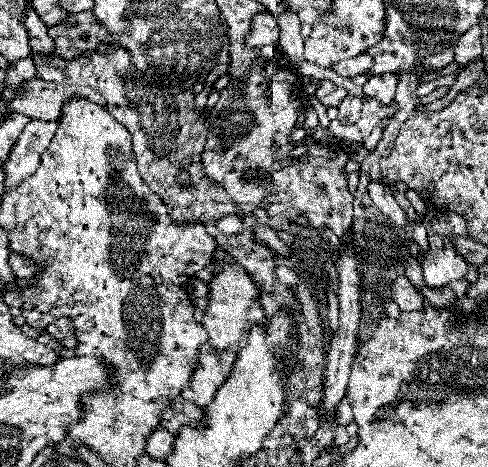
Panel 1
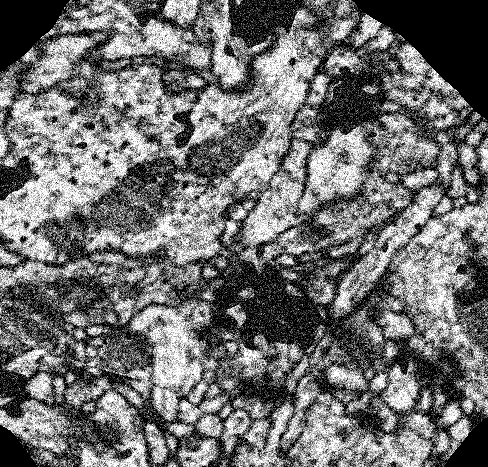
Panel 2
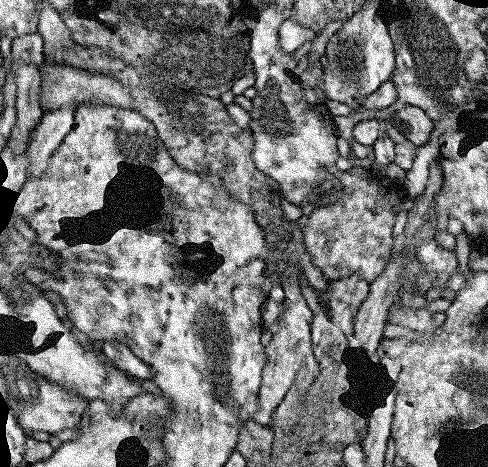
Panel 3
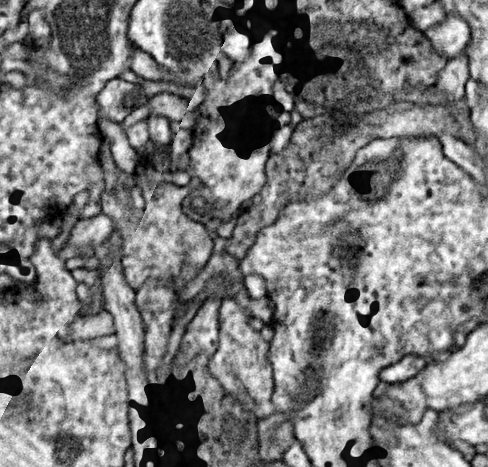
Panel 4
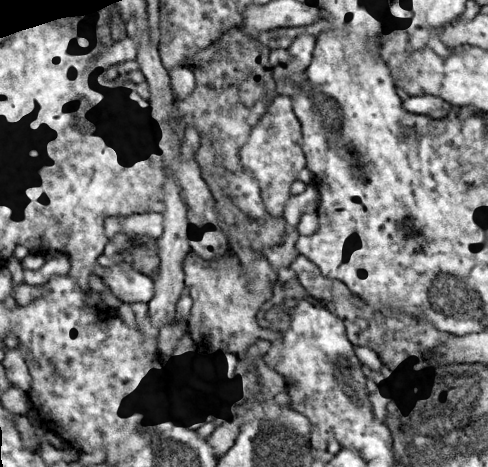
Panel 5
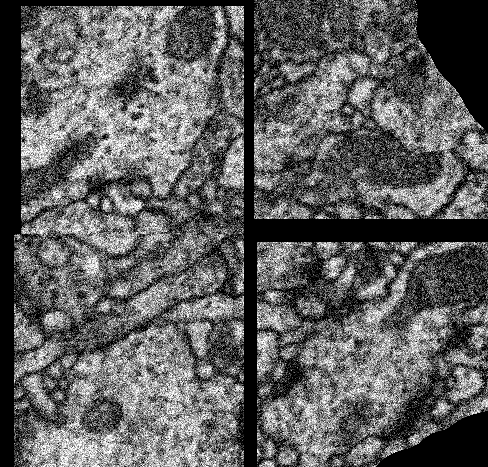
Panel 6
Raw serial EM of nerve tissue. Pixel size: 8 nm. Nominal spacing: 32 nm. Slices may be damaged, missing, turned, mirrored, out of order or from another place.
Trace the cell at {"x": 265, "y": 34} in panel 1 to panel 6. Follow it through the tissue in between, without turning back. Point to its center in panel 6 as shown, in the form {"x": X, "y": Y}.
{"x": 359, "y": 97}

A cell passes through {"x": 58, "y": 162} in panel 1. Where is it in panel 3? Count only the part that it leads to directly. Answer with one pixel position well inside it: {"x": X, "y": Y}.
{"x": 154, "y": 256}

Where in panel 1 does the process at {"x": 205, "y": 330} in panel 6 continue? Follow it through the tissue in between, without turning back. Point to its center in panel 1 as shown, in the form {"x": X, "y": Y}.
{"x": 406, "y": 295}

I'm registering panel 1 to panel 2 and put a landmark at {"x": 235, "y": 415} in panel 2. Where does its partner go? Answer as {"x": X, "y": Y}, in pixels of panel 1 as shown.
{"x": 340, "y": 118}

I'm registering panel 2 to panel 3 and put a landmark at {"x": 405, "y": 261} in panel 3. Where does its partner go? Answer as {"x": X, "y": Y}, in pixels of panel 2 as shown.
{"x": 333, "y": 350}

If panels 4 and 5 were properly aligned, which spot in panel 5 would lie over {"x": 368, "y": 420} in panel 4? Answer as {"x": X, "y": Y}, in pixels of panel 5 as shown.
{"x": 383, "y": 66}

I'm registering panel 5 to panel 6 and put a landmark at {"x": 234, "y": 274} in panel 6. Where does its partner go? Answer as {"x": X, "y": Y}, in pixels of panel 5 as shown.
{"x": 204, "y": 266}

